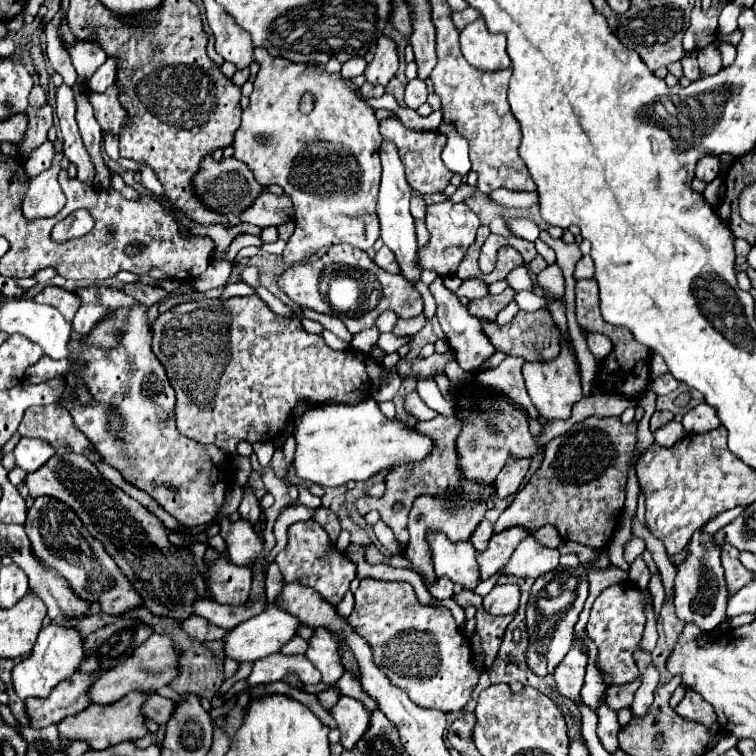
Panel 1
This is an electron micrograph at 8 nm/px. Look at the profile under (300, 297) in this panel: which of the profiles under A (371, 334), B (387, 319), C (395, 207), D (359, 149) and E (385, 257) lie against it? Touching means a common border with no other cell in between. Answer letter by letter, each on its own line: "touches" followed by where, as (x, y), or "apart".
A: touches (364, 329)
B: touches (382, 312)
C: touches (405, 280)
D: touches (328, 247)
E: touches (383, 268)

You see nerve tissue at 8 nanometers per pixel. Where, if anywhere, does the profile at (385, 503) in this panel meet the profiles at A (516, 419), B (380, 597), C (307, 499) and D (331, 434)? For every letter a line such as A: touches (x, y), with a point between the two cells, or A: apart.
A: touches (455, 452)
B: apart
C: apart
D: touches (420, 459)

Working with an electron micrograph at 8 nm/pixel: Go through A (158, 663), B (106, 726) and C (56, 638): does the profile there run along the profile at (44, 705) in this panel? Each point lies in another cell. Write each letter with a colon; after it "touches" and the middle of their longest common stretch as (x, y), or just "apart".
A: touches (87, 690)
B: touches (73, 714)
C: touches (52, 689)

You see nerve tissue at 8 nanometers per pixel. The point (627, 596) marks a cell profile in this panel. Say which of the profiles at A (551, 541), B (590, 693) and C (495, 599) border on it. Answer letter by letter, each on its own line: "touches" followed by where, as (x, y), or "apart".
A: apart
B: touches (596, 658)
C: apart

